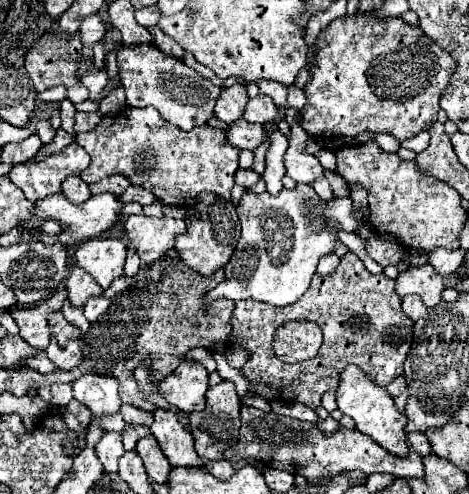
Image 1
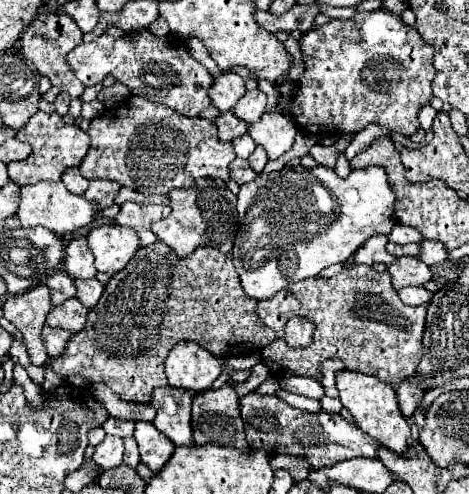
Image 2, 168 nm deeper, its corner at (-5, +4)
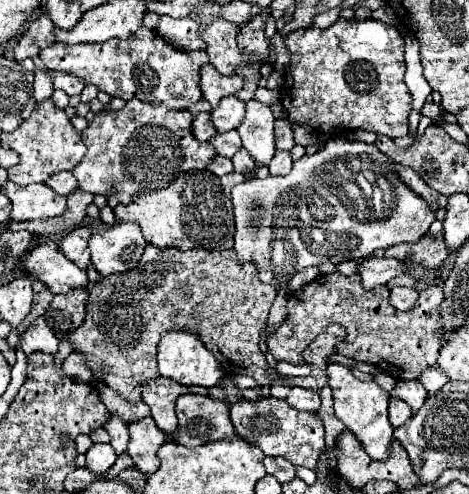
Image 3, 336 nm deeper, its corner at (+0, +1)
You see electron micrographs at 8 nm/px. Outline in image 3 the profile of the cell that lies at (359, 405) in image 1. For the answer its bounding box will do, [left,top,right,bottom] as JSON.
[328,363,394,461]

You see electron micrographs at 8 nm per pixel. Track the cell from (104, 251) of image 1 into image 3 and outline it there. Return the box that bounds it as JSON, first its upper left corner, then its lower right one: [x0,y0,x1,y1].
[88,223,148,277]

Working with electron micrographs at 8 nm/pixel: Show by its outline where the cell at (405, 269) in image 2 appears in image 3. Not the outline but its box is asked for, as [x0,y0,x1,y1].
[360,255,406,289]

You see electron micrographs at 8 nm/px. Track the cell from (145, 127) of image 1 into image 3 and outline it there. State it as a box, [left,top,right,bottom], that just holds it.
[72,99,216,209]

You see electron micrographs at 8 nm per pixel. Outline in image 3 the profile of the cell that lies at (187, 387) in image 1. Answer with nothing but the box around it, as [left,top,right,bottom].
[158,331,224,387]

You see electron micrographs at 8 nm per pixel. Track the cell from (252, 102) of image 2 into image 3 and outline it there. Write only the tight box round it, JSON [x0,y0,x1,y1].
[212,95,246,133]

